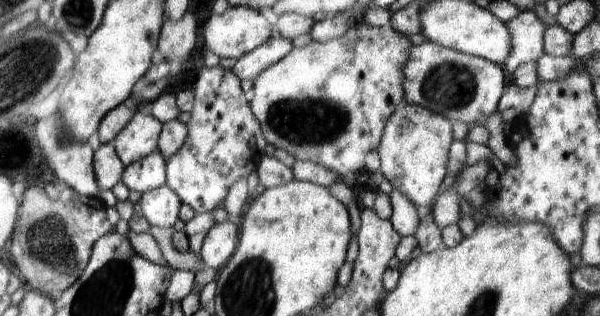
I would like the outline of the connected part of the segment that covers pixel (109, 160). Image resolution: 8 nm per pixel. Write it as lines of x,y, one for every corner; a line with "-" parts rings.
114,143
98,145
94,158
95,175
102,190
112,189
122,179
125,165
116,153

